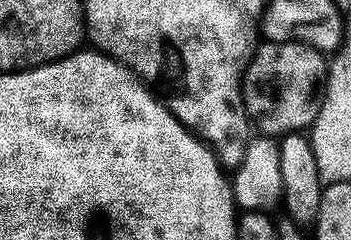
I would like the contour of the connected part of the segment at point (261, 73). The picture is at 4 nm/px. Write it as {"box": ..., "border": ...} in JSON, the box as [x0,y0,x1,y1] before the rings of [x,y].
{"box":[243,41,329,136],"border":[[[264,41],[263,46],[256,50],[254,47],[243,71],[243,106],[248,119],[254,125],[256,122],[264,135],[282,136],[306,131],[314,126],[315,117],[319,115],[329,62],[322,49],[314,50],[299,41]]]}

